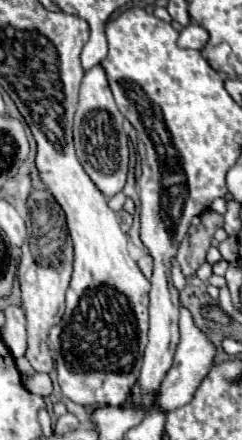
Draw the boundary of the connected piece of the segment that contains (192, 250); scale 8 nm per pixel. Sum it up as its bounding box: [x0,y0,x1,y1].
[178,211,222,277]

